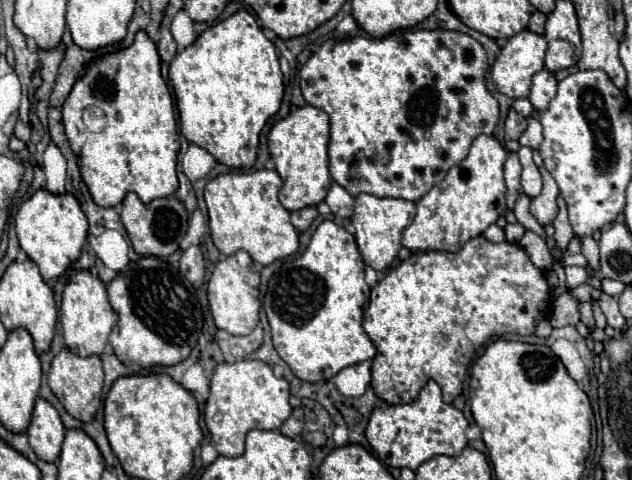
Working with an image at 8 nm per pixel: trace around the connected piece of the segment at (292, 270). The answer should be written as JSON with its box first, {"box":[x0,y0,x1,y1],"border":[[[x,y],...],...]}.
{"box":[263,220,377,382],"border":[[[325,220],[317,226],[307,250],[299,258],[283,262],[279,272],[273,274],[273,278],[269,280],[263,308],[271,324],[273,344],[279,356],[289,364],[291,372],[297,378],[305,382],[331,380],[339,370],[351,364],[359,364],[363,360],[371,360],[375,356],[377,350],[361,326],[364,307],[371,291],[365,282],[363,268],[365,264],[357,250],[355,236],[349,234],[343,226],[337,226],[335,222]]]}

